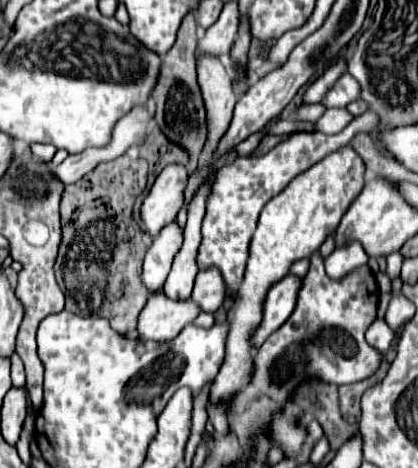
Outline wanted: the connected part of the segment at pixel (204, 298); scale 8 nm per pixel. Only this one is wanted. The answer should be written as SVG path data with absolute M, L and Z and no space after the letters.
M216 268L200 272L196 276L192 300L198 304L200 312L216 312L224 302L224 284Z

